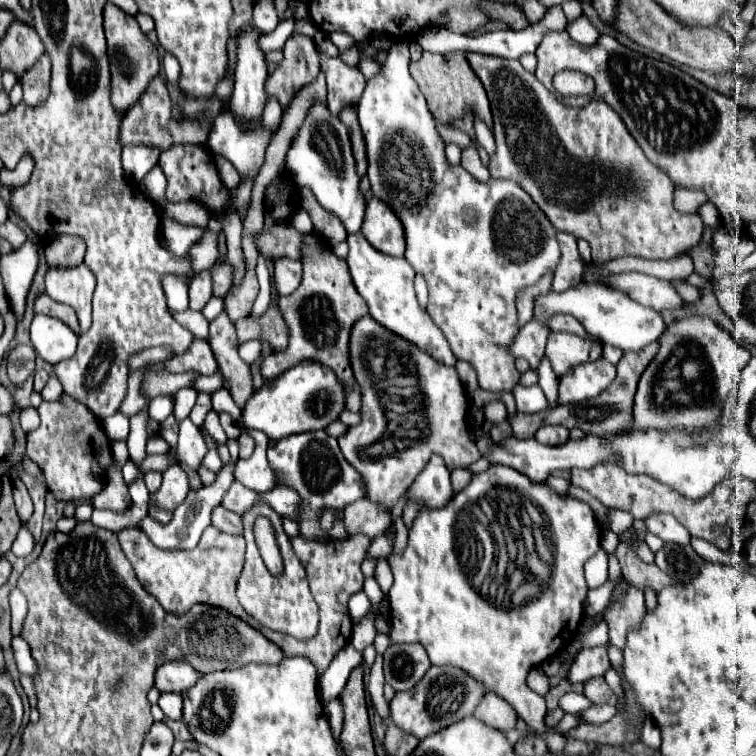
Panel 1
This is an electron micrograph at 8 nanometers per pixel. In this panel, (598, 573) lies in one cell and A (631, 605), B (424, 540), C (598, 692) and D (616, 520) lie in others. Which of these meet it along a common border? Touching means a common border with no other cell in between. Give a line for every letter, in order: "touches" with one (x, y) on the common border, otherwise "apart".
A: apart
B: touches (584, 568)
C: apart
D: apart

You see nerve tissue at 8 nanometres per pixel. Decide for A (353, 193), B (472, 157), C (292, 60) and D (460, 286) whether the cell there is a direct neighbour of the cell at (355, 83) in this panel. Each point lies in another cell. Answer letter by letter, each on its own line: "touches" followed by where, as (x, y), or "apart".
A: touches (330, 111)
B: apart
C: touches (318, 60)
D: touches (362, 92)

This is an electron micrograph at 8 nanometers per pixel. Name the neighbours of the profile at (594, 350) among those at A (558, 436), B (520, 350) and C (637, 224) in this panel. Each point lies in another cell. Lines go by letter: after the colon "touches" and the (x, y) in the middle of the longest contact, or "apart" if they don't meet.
A: apart
B: touches (546, 342)
C: apart

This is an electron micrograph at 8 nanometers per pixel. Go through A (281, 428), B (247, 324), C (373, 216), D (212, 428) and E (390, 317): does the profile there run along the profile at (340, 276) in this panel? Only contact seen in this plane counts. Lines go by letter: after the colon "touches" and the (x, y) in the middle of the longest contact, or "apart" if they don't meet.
A: touches (324, 366)
B: touches (287, 327)
C: apart
D: apart
E: touches (354, 287)

